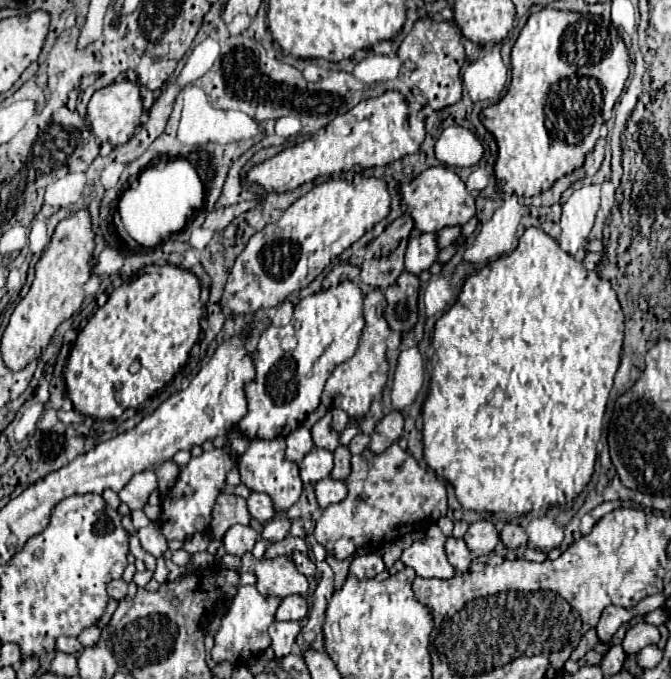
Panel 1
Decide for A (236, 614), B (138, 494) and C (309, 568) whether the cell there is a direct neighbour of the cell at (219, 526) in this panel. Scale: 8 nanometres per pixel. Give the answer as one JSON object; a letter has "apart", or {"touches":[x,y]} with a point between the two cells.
{"A":"apart","B":"apart","C":"apart"}

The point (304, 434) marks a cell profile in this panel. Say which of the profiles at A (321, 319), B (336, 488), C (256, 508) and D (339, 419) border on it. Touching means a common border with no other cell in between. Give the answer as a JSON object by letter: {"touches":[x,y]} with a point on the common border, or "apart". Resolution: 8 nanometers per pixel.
{"A":{"touches":[292,431]},"B":"apart","C":"apart","D":"apart"}

